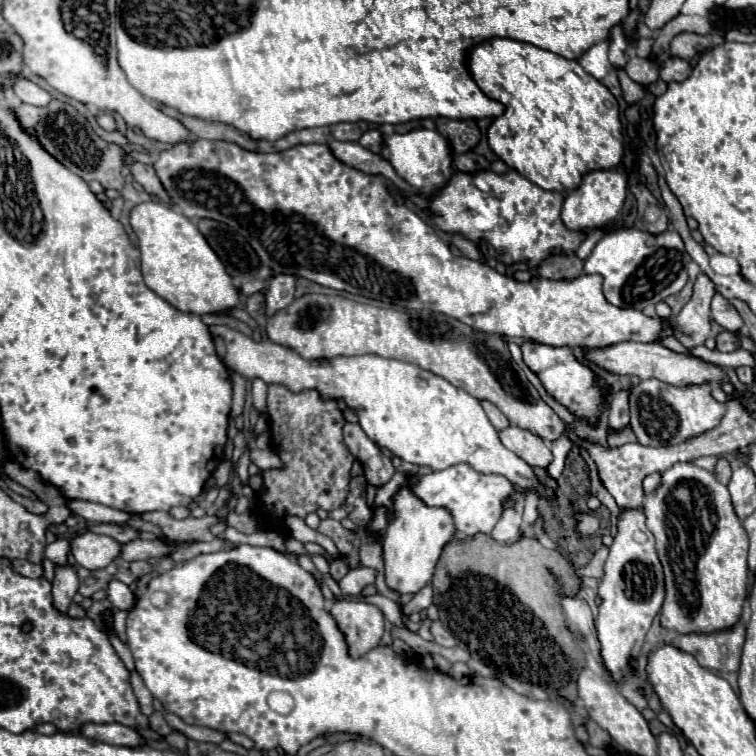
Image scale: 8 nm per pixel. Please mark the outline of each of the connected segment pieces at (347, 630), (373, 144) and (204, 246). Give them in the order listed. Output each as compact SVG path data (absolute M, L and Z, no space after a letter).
M338 600L330 608L330 614L344 634L348 642L348 654L352 658L360 658L380 644L384 634L384 616L376 606Z
M368 130L358 142L360 142L364 148L380 154L380 152L382 152L382 140L384 140L384 138L382 138L382 132L380 132L380 130Z
M144 202L138 204L130 214L130 224L138 236L138 248L142 252L142 276L146 286L164 298L168 304L172 304L176 310L186 314L226 314L228 310L236 308L238 304L238 288L232 284L232 276L226 272L226 266L216 256L216 252L210 248L206 238L200 234L196 224L186 218L184 214L178 214L176 210L160 204L160 202Z

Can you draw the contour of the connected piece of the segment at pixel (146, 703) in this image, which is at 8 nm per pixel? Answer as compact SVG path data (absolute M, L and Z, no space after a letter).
M136 670L130 672L130 682L132 682L134 694L136 694L136 698L138 698L138 704L140 704L142 712L144 712L146 716L150 716L150 714L154 712L154 708L152 708L152 694L150 694L150 690L144 686L144 682L142 682L142 678L140 678L140 674L138 674Z

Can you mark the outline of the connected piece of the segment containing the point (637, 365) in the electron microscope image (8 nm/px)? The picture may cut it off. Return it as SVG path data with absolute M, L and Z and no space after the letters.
M620 342L602 350L588 350L588 358L590 362L598 364L600 368L614 372L614 374L632 374L638 376L640 380L648 380L648 378L656 378L662 380L666 384L672 386L690 386L690 384L720 384L720 388L724 390L724 394L728 398L736 396L738 390L732 386L732 382L728 380L728 374L724 368L704 362L702 358L694 358L694 356L686 356L686 354L678 354L662 344L642 344L642 342Z

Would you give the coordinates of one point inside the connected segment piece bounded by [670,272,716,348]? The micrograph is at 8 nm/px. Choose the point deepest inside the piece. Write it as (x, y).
(692, 325)

